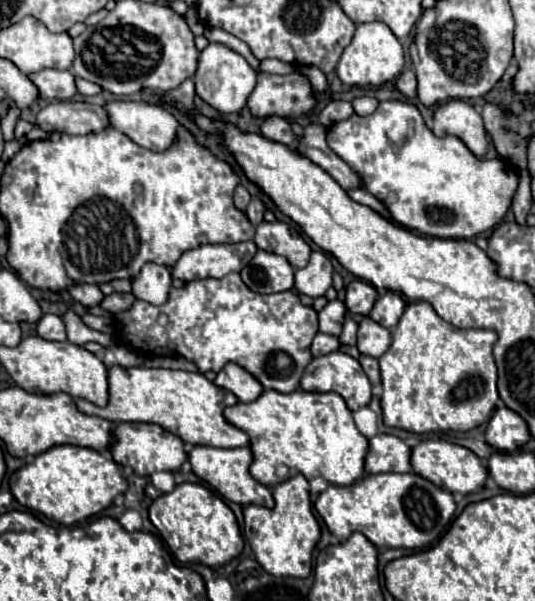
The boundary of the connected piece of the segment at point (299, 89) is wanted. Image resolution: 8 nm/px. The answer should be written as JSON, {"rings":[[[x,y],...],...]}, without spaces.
{"rings":[[[294,70],[286,76],[274,76],[268,72],[258,72],[258,84],[254,88],[254,92],[248,98],[248,110],[254,118],[268,118],[268,116],[284,116],[290,120],[296,120],[300,116],[308,116],[312,114],[312,110],[316,108],[318,100],[316,100],[316,92],[310,84],[310,80],[300,72]]]}

